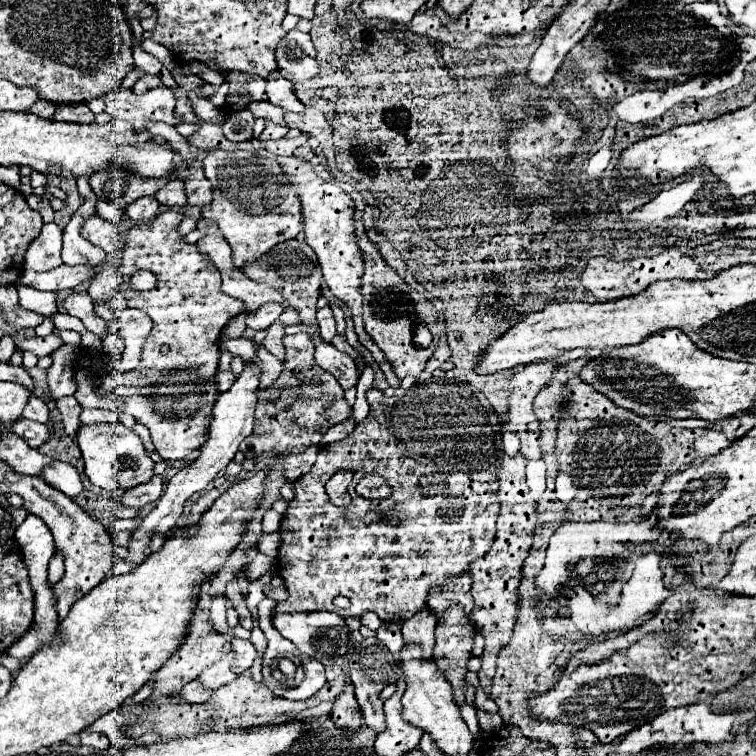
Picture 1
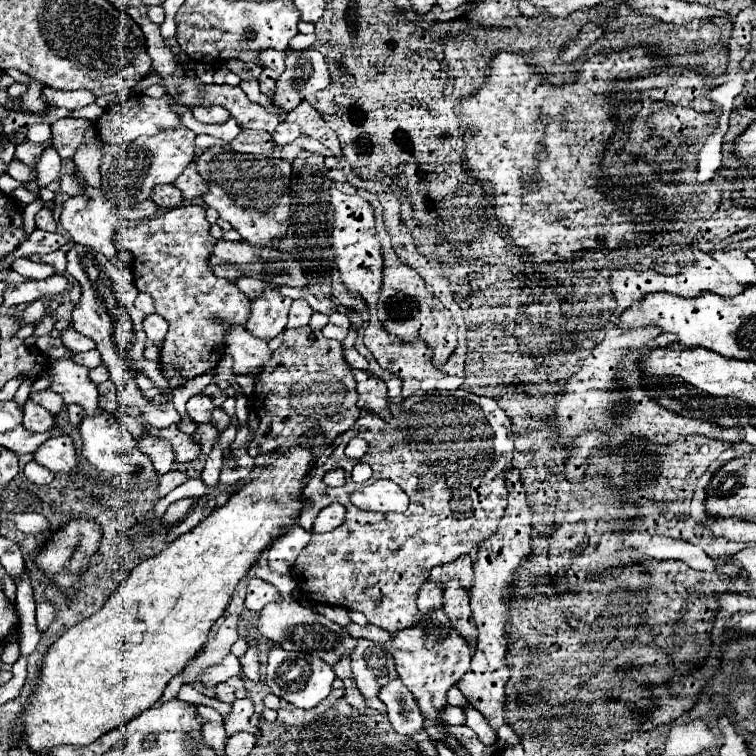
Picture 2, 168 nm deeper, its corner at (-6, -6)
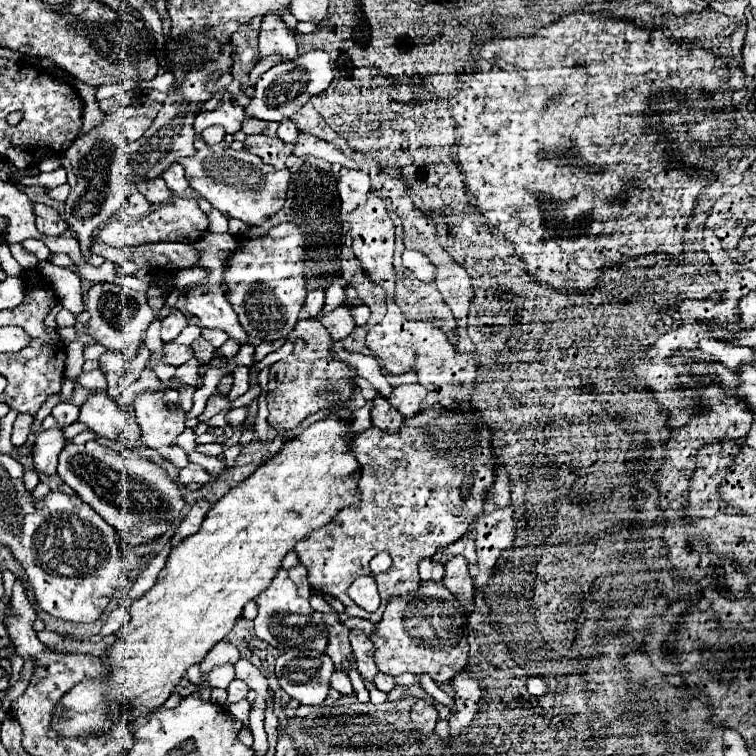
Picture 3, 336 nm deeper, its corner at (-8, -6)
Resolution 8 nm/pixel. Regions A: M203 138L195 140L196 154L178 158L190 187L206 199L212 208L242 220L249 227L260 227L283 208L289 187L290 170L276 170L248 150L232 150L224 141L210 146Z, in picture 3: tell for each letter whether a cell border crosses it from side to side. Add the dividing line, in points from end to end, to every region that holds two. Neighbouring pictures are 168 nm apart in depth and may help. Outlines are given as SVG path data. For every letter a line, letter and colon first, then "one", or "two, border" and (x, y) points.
A: one

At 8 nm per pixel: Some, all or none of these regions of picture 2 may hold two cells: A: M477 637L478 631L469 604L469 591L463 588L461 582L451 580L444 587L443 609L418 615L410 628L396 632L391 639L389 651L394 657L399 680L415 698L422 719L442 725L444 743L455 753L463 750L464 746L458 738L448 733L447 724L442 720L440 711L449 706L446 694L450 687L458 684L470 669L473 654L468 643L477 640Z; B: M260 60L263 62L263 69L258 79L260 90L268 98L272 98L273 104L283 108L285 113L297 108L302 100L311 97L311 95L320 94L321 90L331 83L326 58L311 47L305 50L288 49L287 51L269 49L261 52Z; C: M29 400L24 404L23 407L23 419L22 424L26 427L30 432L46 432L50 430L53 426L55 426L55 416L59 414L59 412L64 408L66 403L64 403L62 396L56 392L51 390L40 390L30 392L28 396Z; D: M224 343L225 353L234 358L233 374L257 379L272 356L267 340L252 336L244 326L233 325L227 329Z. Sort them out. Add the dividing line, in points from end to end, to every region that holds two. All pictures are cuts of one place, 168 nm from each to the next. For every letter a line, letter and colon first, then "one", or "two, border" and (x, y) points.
A: two, border (443, 609), (448, 616), (449, 625), (468, 642)
B: two, border (285, 51), (283, 57), (285, 68), (277, 78), (272, 98)
C: two, border (29, 400), (42, 405), (54, 416)
D: one

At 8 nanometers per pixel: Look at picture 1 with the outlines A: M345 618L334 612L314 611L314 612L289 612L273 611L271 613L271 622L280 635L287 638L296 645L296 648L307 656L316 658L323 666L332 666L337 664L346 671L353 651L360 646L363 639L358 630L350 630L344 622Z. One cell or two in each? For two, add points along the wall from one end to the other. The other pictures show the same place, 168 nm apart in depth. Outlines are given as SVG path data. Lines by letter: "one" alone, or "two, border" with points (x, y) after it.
A: one

